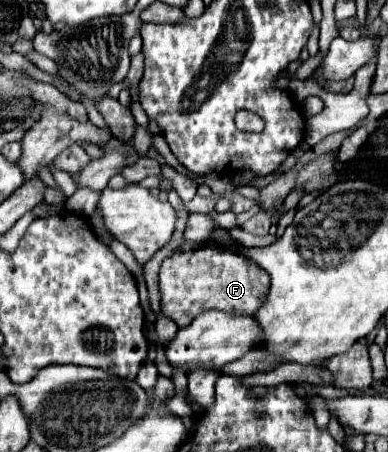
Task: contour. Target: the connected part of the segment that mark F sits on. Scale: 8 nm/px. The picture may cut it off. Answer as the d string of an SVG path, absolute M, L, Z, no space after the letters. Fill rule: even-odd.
M204 246L192 253L174 253L162 261L158 273L160 311L168 319L172 319L178 327L190 325L196 315L208 309L254 315L264 305L268 285L270 285L268 275L252 259L246 259L229 250ZM170 277L176 281L170 281Z

